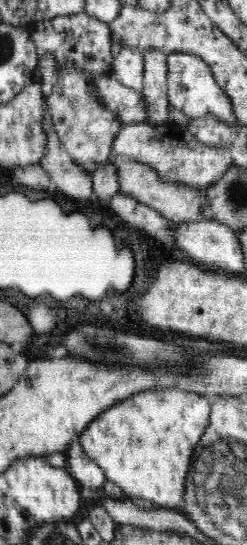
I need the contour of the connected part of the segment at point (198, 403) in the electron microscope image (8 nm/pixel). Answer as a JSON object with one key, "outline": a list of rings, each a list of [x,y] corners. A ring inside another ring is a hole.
{"outline":[[[178,388],[142,391],[100,413],[78,440],[86,454],[104,471],[107,480],[120,486],[127,498],[141,497],[156,507],[171,509],[184,503],[184,483],[192,451],[208,428],[210,415],[211,400],[207,396],[192,395]]]}

